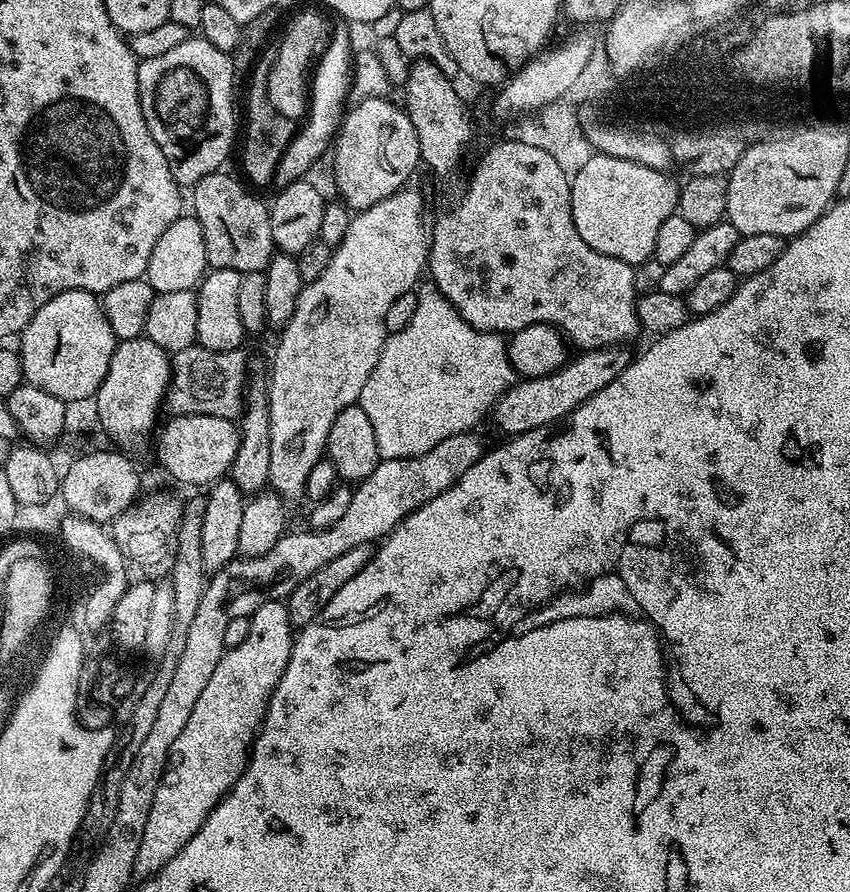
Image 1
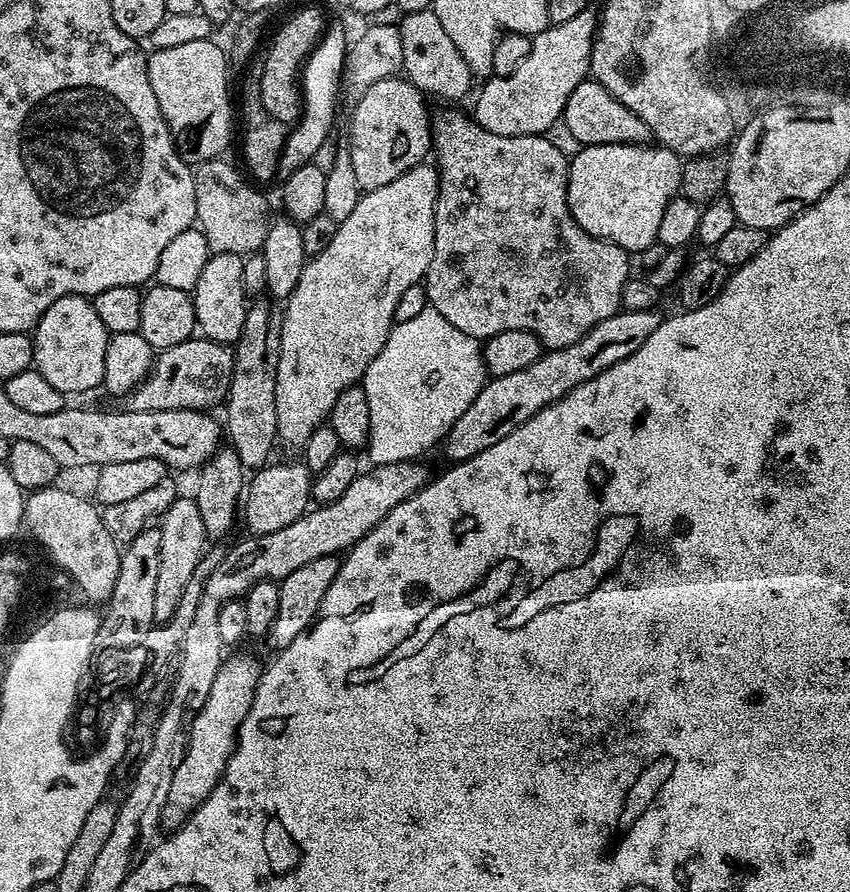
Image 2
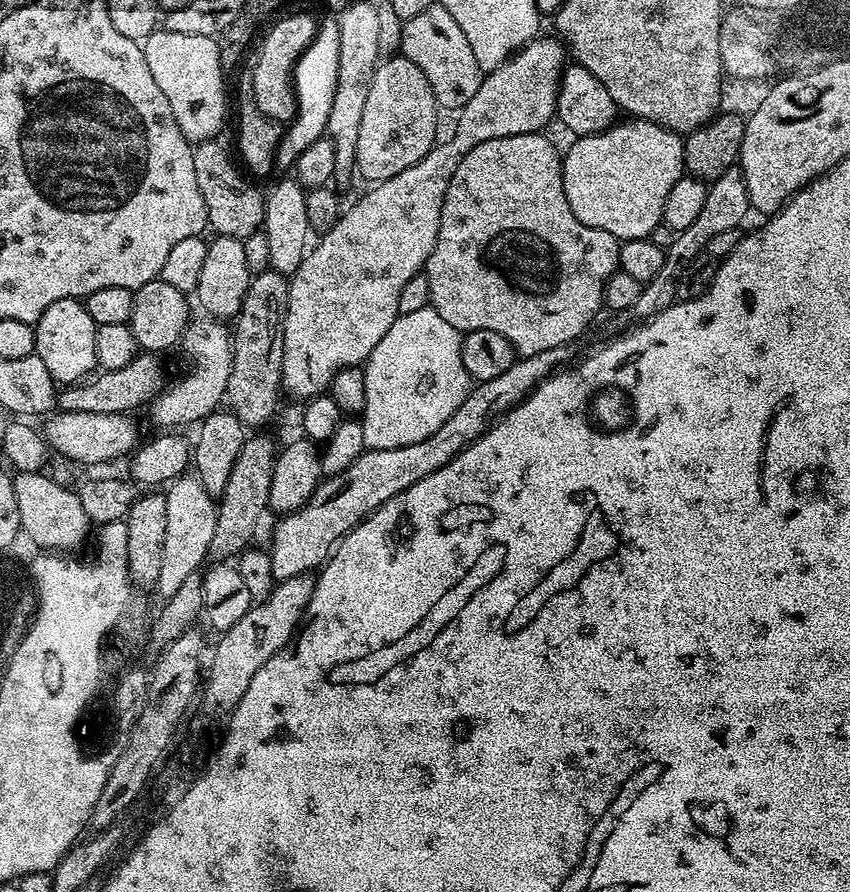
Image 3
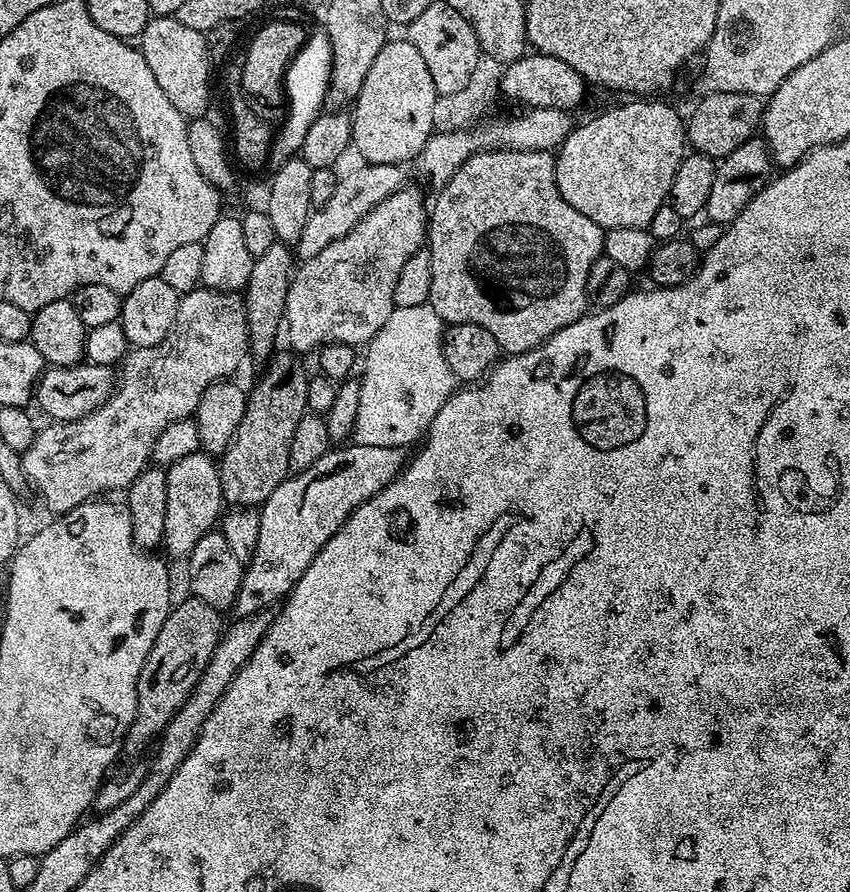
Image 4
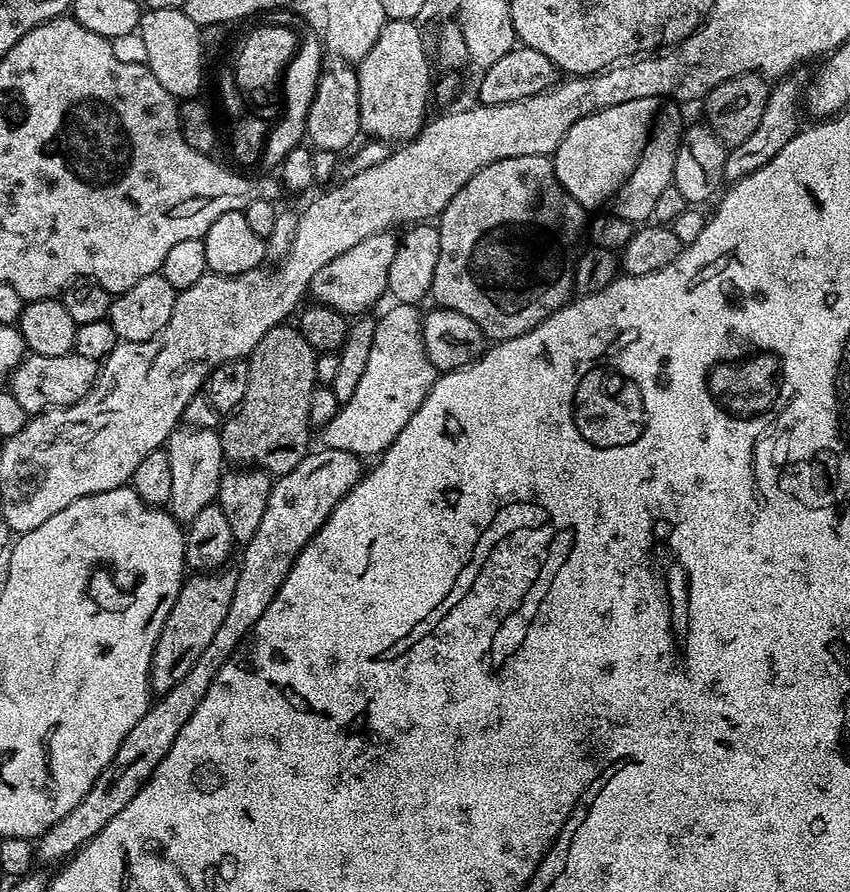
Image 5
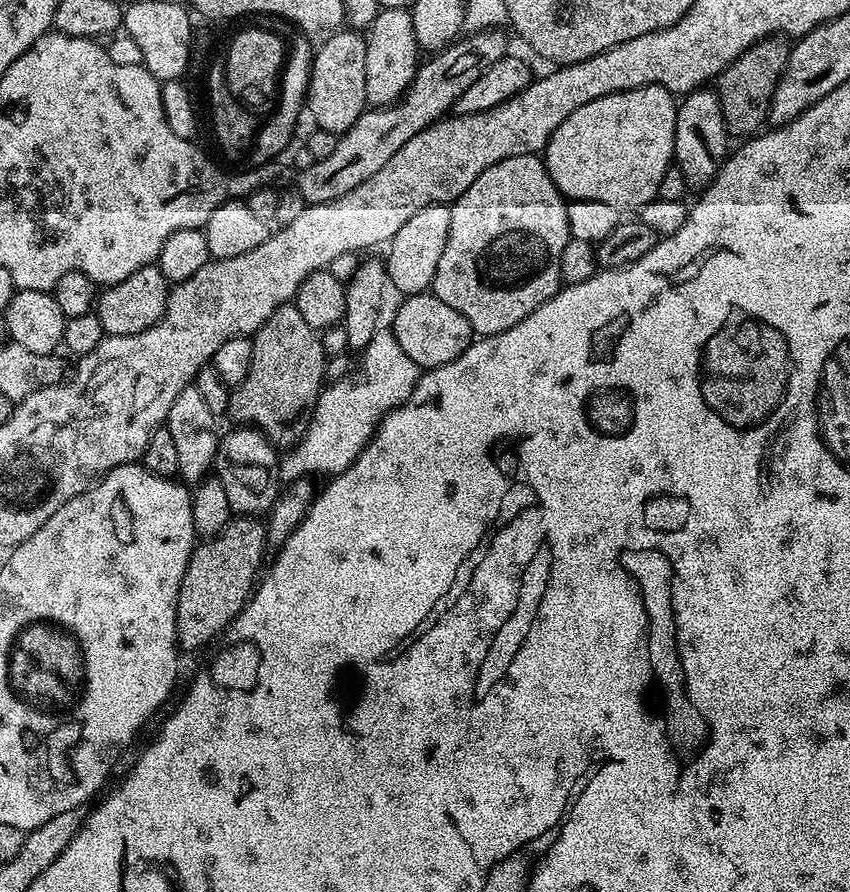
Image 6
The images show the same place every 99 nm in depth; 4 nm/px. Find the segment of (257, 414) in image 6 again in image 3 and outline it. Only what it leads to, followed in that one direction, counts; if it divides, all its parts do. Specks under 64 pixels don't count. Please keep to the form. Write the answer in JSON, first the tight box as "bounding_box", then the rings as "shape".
{"bounding_box":[208,434,278,562],"shape":[[[252,434],[247,437],[238,454],[238,462],[234,462],[234,470],[230,470],[230,478],[226,480],[226,490],[218,498],[216,506],[216,525],[214,535],[210,537],[208,560],[212,562],[232,562],[253,543],[252,531],[256,523],[269,511],[271,479],[274,475],[278,445],[264,434]]]}

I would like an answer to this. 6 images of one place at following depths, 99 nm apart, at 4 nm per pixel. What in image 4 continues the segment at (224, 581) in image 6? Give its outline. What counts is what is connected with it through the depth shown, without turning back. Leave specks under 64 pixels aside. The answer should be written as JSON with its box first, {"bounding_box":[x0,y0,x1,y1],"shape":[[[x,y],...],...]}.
{"bounding_box":[122,598,226,753],"shape":[[[195,598],[187,599],[181,604],[179,601],[169,612],[166,622],[162,622],[162,630],[158,630],[150,654],[146,654],[142,674],[136,676],[136,717],[124,736],[122,748],[125,753],[140,752],[148,743],[151,745],[170,718],[174,718],[192,697],[226,627],[226,620],[220,617],[223,616],[221,609]]]}

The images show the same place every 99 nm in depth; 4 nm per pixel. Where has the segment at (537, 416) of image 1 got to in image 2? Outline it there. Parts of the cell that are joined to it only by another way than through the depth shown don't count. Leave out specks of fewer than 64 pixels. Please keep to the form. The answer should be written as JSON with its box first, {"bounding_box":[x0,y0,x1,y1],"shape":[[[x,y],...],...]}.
{"bounding_box":[442,308,662,462],"shape":[[[656,308],[650,310],[634,310],[633,312],[618,311],[610,318],[598,322],[578,342],[574,342],[565,348],[554,348],[545,351],[526,370],[518,370],[514,374],[502,374],[493,376],[485,383],[483,390],[466,406],[466,414],[450,426],[442,441],[444,456],[448,462],[469,460],[482,450],[490,450],[494,442],[502,442],[506,434],[514,434],[518,426],[522,426],[538,410],[558,402],[564,396],[570,394],[582,382],[590,382],[602,370],[610,370],[618,362],[630,358],[654,330],[658,330],[662,319]]]}

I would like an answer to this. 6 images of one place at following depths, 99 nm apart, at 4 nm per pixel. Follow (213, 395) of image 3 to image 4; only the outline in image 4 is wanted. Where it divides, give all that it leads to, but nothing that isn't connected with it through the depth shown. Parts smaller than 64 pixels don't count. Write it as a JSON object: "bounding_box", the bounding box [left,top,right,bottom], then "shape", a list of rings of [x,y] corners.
{"bounding_box":[22,286,249,514],"shape":[[[198,286],[192,292],[185,292],[181,295],[180,305],[178,306],[178,314],[174,318],[174,326],[170,330],[170,334],[166,334],[166,338],[162,342],[158,342],[158,346],[146,346],[145,348],[132,348],[128,355],[124,357],[118,368],[118,383],[112,393],[112,396],[98,410],[94,410],[90,414],[86,414],[80,420],[62,420],[59,422],[48,422],[37,431],[34,442],[22,453],[22,463],[24,465],[24,475],[27,483],[36,487],[38,495],[44,499],[46,507],[52,511],[52,514],[63,514],[74,510],[79,504],[86,504],[89,500],[99,497],[101,494],[112,494],[115,488],[120,490],[127,489],[134,478],[138,478],[138,474],[149,467],[152,460],[152,447],[158,442],[158,438],[162,434],[162,430],[166,430],[166,426],[170,426],[170,422],[178,422],[179,420],[187,420],[195,413],[198,402],[202,398],[202,394],[214,382],[229,379],[240,368],[244,356],[249,355],[248,350],[248,323],[246,322],[246,310],[244,309],[243,299],[234,292],[216,292],[212,288]]]}

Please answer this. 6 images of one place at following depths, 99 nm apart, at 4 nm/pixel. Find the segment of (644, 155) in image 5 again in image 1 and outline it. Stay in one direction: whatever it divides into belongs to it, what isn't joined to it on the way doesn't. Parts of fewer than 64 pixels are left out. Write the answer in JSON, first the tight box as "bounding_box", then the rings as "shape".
{"bounding_box":[571,154,678,266],"shape":[[[595,154],[571,177],[572,217],[574,226],[578,226],[578,234],[582,234],[582,242],[598,254],[606,254],[610,258],[618,258],[633,266],[653,257],[654,238],[658,238],[658,230],[666,218],[674,215],[678,208],[678,184],[671,180],[668,172],[650,170],[650,166],[638,166],[634,162],[626,162],[622,158],[610,158]]]}

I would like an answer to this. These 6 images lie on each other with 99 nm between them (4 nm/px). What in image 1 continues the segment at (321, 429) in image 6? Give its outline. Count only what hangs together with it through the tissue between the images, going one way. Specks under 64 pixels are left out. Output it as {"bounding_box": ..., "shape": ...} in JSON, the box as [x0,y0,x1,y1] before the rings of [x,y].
{"bounding_box":[358,286,514,460],"shape":[[[435,286],[427,287],[421,287],[416,292],[418,306],[408,325],[391,333],[384,341],[378,366],[374,366],[370,378],[366,378],[366,386],[362,386],[358,401],[374,426],[374,438],[378,438],[381,460],[421,456],[454,434],[473,431],[477,427],[475,424],[486,420],[500,401],[500,395],[514,383],[505,337],[470,326]]]}

